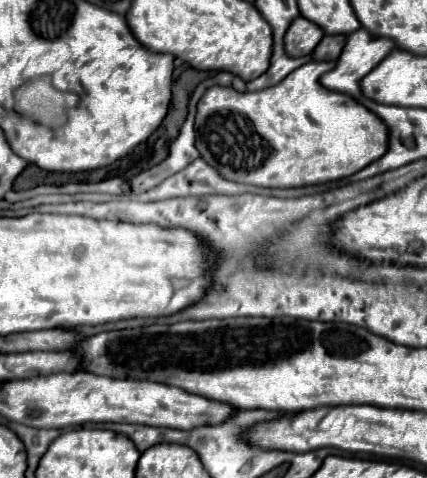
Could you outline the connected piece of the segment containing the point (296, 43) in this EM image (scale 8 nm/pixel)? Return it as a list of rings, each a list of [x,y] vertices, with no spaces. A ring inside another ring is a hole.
[[[298,17],[294,19],[294,23],[290,23],[290,31],[286,31],[286,39],[284,39],[286,53],[294,57],[310,55],[322,37],[324,31],[318,25],[314,25],[304,17]]]

